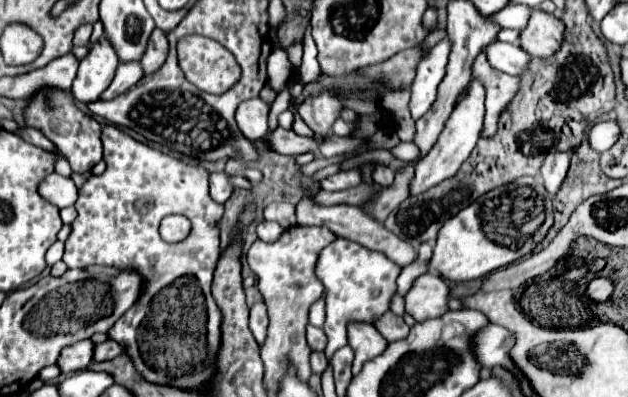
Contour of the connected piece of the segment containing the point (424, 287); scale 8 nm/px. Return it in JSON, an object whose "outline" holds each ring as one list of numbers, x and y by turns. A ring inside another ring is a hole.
{"outline":[[427,271,417,277,411,289,405,293,405,313,409,313,415,321,439,317,447,311,447,299,449,287,445,285,445,281,437,273]]}

